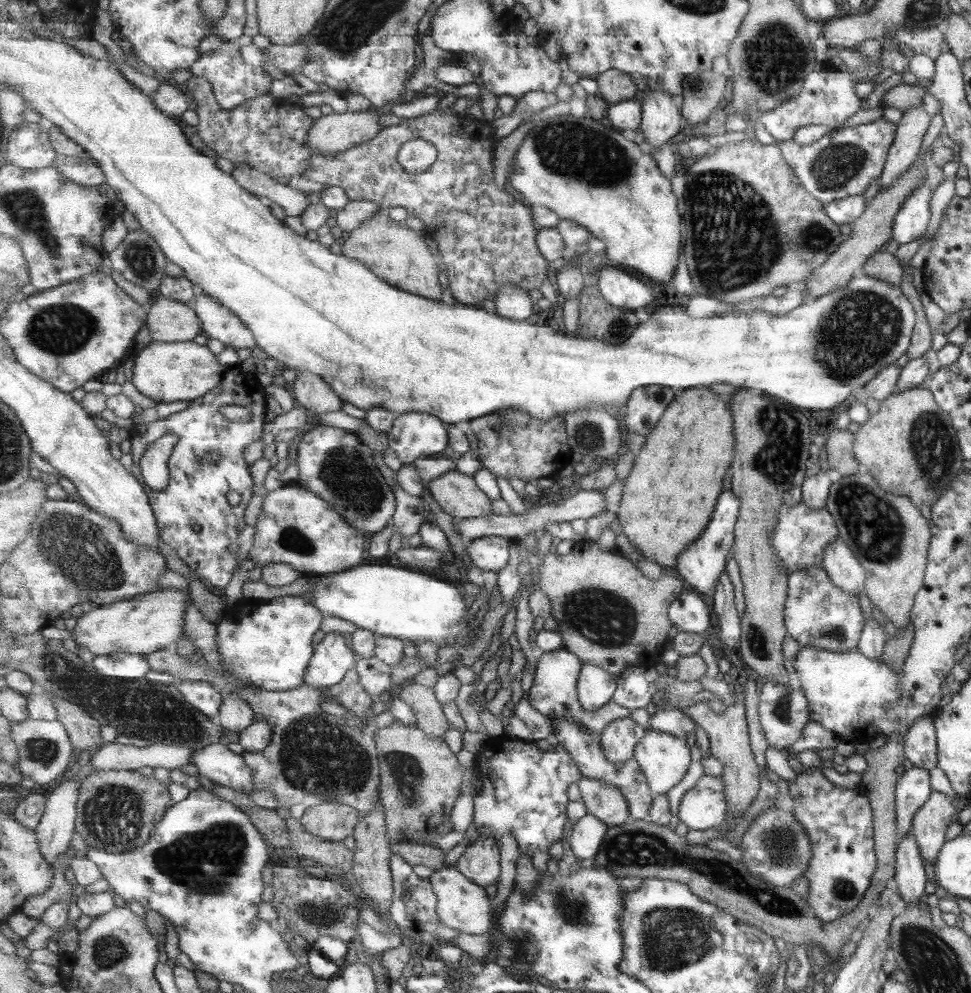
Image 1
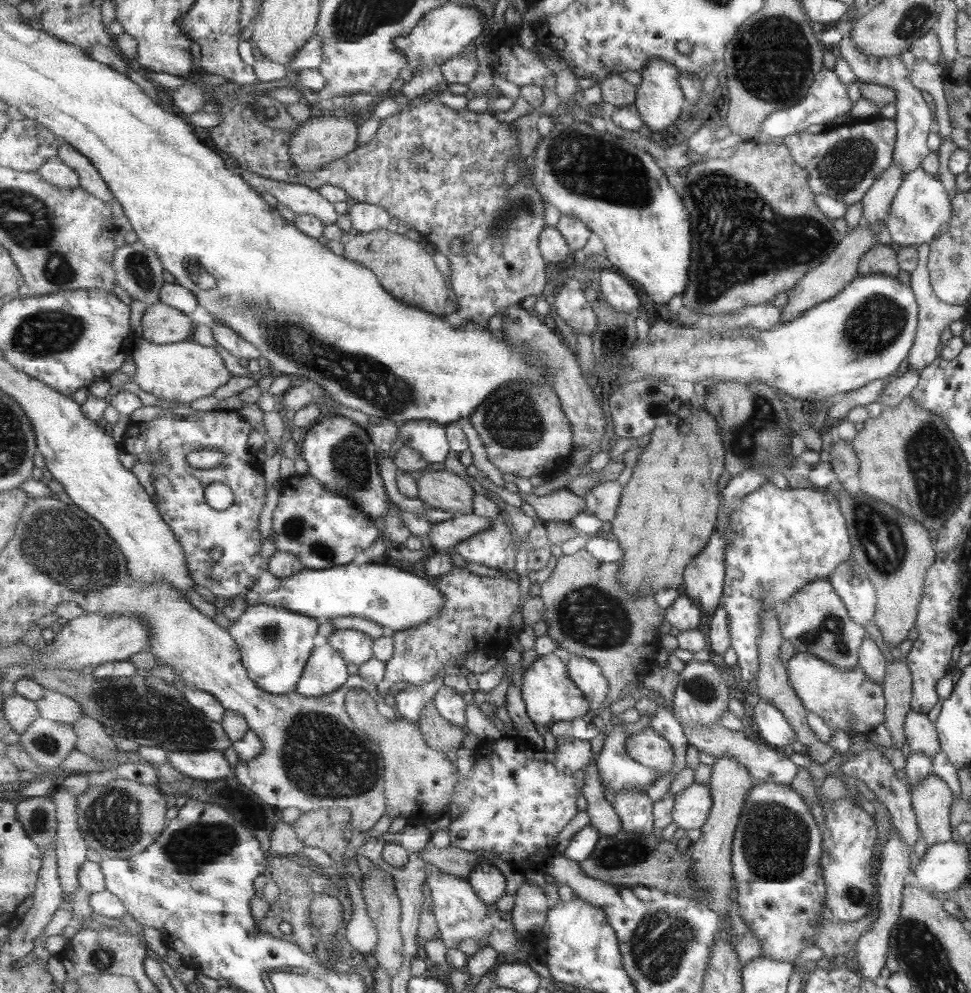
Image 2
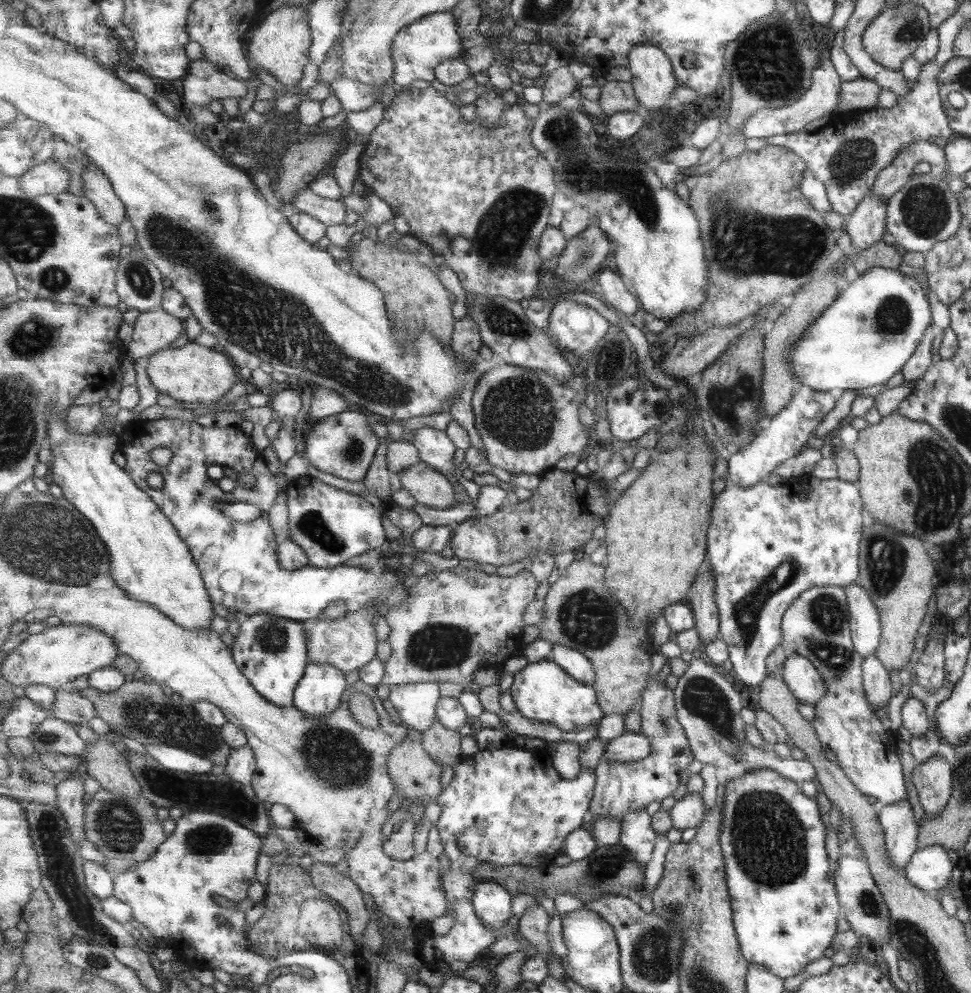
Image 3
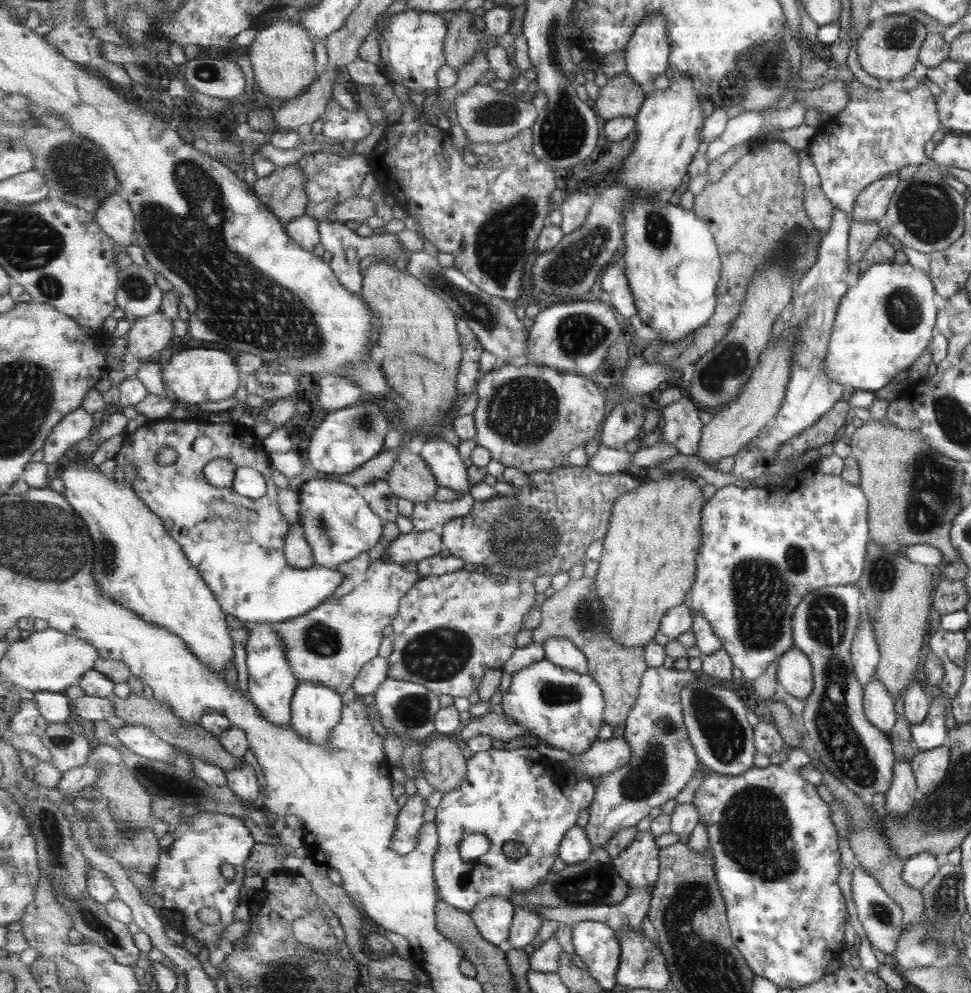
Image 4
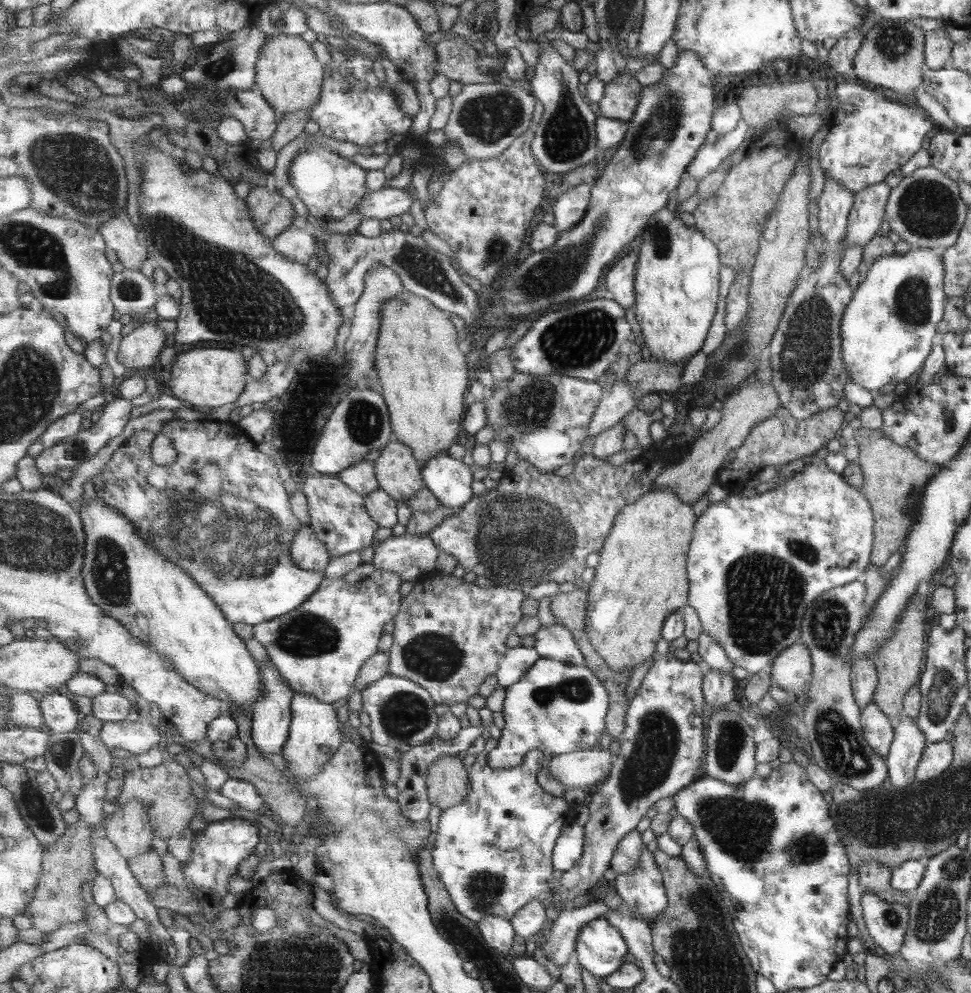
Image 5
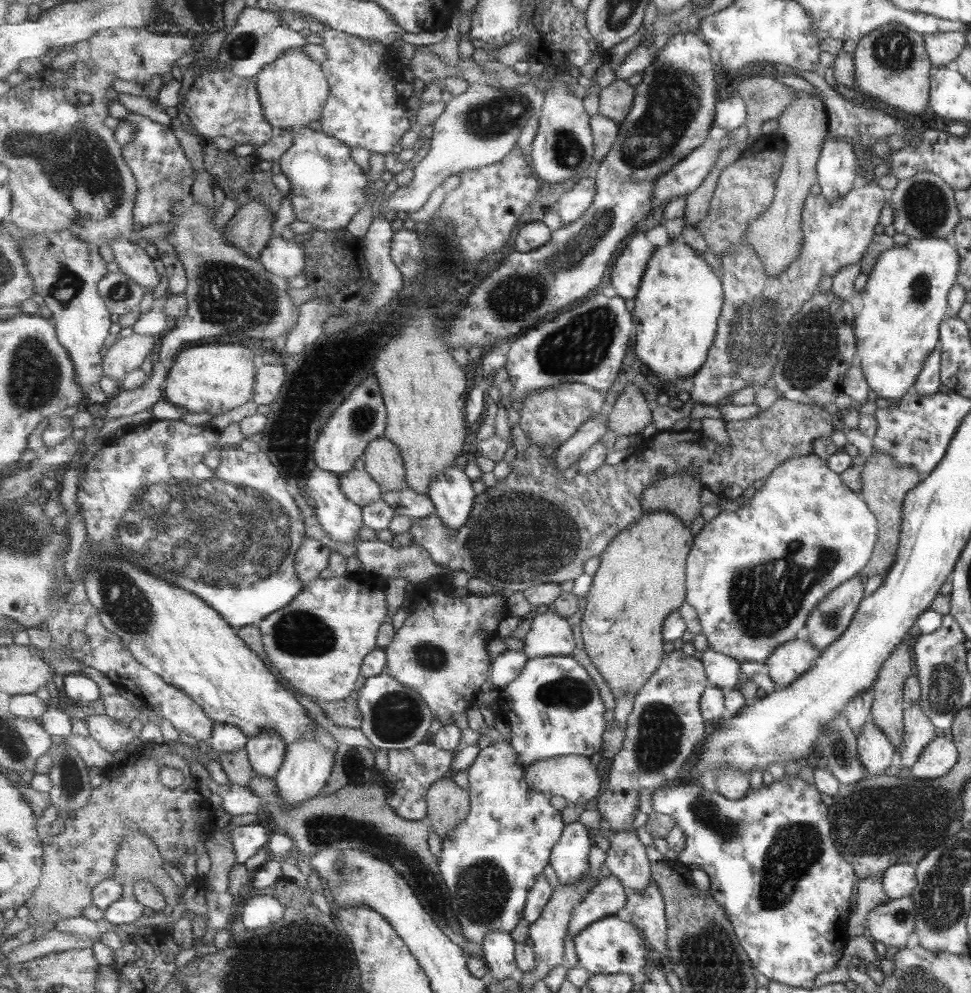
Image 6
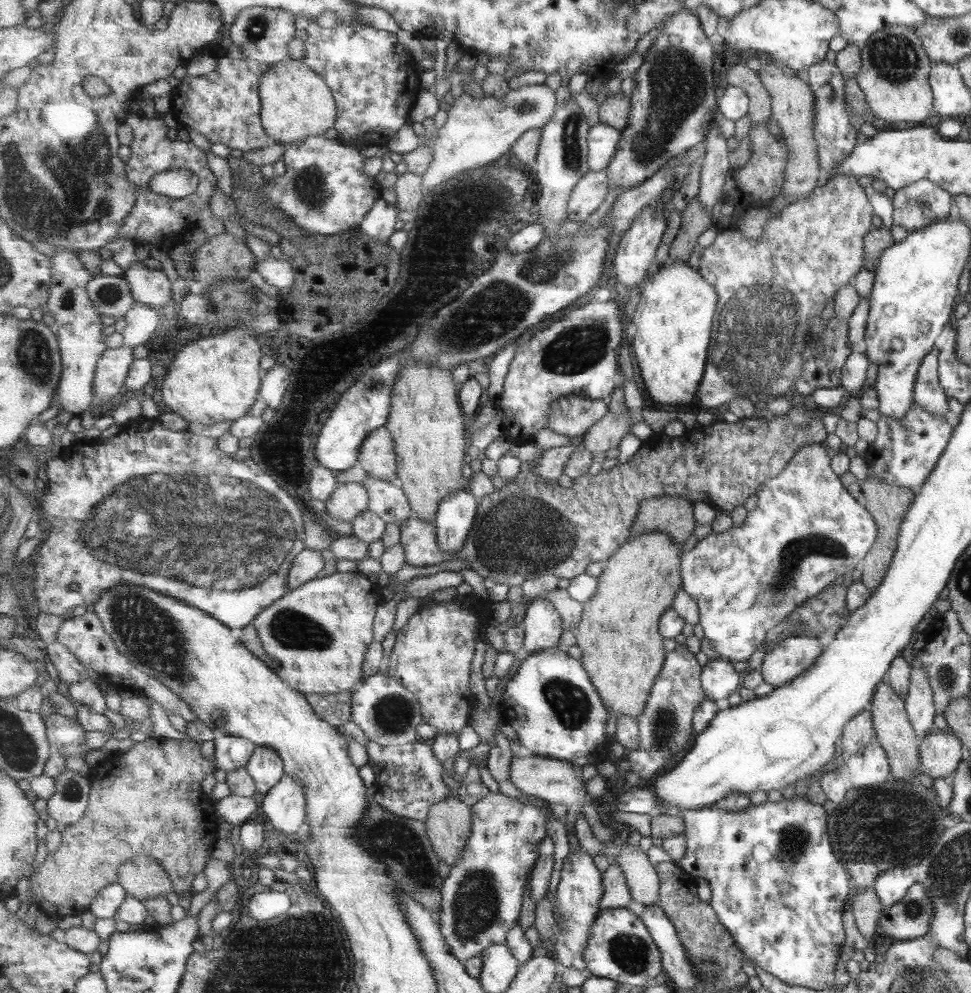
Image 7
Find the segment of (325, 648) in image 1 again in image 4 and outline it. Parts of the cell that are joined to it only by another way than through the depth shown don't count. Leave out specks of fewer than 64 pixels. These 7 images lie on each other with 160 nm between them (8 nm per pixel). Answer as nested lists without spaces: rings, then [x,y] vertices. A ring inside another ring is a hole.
[[[303,681],[292,700],[292,726],[307,742],[327,745],[342,721],[345,706],[337,690]]]

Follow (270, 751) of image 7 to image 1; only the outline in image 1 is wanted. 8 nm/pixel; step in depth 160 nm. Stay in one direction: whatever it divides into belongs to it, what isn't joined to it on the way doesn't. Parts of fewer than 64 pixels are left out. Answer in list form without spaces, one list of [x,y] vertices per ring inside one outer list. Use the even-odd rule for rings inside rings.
[[[285,596],[263,604],[236,604],[218,626],[220,655],[224,669],[256,687],[283,692],[306,682],[315,652],[315,634],[321,630],[323,614],[309,598]]]

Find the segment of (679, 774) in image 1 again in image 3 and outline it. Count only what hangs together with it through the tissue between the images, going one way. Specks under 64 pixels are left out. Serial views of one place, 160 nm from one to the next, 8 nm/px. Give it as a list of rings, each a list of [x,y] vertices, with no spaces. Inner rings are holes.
[[[625,732],[620,737],[615,737],[606,744],[601,758],[627,764],[649,757],[651,751],[651,741],[645,735]]]

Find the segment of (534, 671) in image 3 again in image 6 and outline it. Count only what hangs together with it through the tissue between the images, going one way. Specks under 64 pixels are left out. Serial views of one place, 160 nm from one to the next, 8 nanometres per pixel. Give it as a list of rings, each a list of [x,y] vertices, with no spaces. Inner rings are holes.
[[[572,655],[529,659],[523,672],[500,689],[496,702],[500,705],[500,715],[511,728],[509,741],[518,752],[523,768],[548,758],[575,754],[589,758],[604,750],[607,724],[601,692]]]

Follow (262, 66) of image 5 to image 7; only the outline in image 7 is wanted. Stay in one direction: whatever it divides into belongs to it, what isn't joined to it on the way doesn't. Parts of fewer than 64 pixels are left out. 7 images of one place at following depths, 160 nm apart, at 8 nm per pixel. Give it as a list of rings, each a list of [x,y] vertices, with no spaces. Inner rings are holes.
[[[286,59],[272,65],[269,72],[262,74],[260,84],[262,99],[262,123],[267,134],[276,142],[294,144],[308,136],[321,136],[334,128],[338,119],[338,106],[334,91],[321,74],[300,60]]]

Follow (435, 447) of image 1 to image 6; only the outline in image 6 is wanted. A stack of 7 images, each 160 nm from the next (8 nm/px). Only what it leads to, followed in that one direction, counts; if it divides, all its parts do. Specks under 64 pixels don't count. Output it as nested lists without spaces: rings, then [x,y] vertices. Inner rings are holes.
[[[456,463],[439,475],[429,489],[428,496],[435,503],[437,516],[451,530],[463,529],[470,522],[475,507],[477,494],[474,482],[463,469]]]

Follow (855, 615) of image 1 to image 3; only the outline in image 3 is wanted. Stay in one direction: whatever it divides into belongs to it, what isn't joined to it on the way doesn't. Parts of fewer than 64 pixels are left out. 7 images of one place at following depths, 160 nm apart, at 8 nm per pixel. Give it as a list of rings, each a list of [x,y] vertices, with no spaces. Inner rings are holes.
[[[815,586],[804,592],[793,602],[782,616],[782,640],[793,652],[810,659],[814,669],[825,682],[826,692],[813,707],[811,727],[818,734],[819,742],[825,744],[826,750],[833,752],[835,763],[846,773],[847,778],[864,795],[876,798],[884,805],[907,799],[903,784],[902,768],[895,752],[895,737],[886,729],[884,721],[878,719],[867,701],[862,686],[862,657],[854,650],[850,638],[849,603],[846,592],[837,586]]]

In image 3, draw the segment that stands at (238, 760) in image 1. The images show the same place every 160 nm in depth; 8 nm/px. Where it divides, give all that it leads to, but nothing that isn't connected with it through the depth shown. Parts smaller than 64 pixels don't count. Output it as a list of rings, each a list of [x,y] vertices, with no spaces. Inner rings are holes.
[[[145,744],[147,754],[151,755],[161,766],[169,770],[193,774],[210,773],[214,762],[203,758],[187,749],[173,747],[169,744]]]

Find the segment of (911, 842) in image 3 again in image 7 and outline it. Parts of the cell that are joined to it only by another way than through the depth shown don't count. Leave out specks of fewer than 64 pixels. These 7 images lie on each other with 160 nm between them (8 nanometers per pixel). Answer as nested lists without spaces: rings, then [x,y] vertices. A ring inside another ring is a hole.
[[[911,667],[909,686],[905,695],[905,709],[915,734],[922,737],[934,727],[932,690],[926,672],[921,667]]]

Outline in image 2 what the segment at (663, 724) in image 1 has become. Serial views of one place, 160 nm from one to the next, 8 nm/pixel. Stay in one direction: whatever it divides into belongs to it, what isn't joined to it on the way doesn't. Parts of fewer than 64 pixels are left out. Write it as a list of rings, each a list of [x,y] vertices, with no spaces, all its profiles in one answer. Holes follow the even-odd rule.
[[[683,725],[682,730],[688,742],[700,752],[714,756],[716,760],[717,758],[725,758],[730,755],[737,762],[741,762],[743,766],[747,767],[747,770],[750,770],[751,776],[754,778],[754,784],[760,785],[761,783],[771,781],[789,785],[791,780],[793,780],[793,776],[797,774],[797,765],[793,764],[789,757],[782,754],[780,749],[764,744],[762,740],[759,743],[755,743],[753,740],[749,740],[743,732],[734,732],[721,725],[695,728]]]

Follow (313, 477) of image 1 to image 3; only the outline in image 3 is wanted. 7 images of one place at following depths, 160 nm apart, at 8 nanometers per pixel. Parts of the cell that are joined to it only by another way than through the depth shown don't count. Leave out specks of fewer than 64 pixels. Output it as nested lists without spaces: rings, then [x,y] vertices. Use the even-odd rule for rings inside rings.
[[[352,408],[341,414],[320,419],[309,432],[305,445],[305,457],[315,469],[347,481],[363,482],[375,461],[381,440],[377,438],[367,412]]]

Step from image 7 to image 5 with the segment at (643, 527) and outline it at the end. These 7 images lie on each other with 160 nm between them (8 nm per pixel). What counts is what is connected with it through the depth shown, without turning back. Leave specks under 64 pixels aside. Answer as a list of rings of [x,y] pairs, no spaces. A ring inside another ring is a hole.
[[[750,379],[726,397],[721,409],[724,414],[722,421],[715,428],[705,429],[705,433],[693,443],[688,456],[657,478],[653,483],[652,491],[673,491],[683,503],[692,506],[701,496],[707,494],[711,484],[718,482],[719,470],[729,460],[731,450],[741,448],[750,437],[750,430],[759,422],[771,418],[780,406],[777,387],[772,381],[761,385]]]

